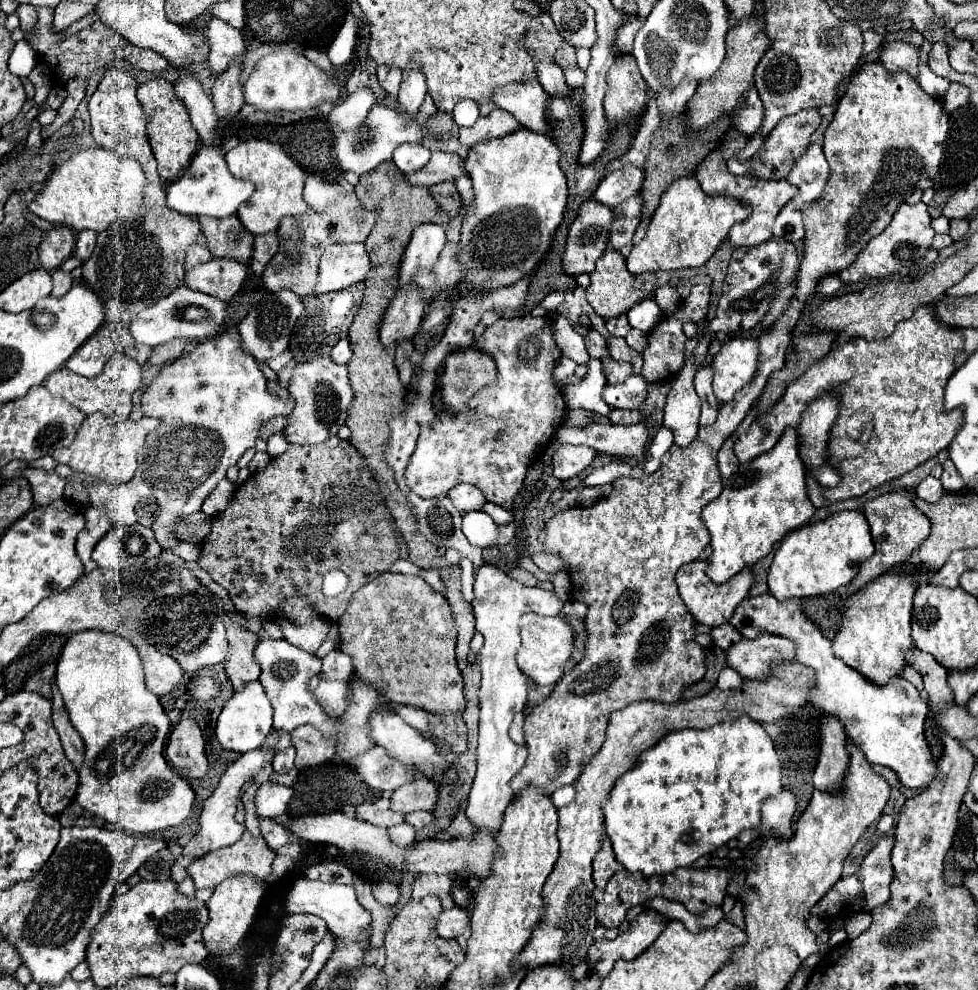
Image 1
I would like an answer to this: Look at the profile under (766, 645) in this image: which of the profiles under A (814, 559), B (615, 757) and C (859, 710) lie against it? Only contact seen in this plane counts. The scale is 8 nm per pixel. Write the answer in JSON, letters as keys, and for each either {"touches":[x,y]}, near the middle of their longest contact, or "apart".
{"A":"apart","B":{"touches":[772,672]},"C":{"touches":[777,636]}}

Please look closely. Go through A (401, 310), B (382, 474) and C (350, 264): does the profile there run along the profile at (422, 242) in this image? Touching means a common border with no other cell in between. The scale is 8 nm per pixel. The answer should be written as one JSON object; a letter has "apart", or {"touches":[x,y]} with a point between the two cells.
{"A":{"touches":[403,286]},"B":{"touches":[407,244]},"C":"apart"}

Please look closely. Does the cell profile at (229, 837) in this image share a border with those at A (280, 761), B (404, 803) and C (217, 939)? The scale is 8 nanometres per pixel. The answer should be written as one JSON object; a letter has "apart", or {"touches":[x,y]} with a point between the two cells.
{"A":{"touches":[279,751]},"B":"apart","C":"apart"}

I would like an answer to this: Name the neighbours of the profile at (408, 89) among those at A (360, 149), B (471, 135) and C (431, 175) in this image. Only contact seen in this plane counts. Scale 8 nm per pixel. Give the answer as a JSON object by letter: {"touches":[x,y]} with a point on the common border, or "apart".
{"A":{"touches":[405,111]},"B":"apart","C":"apart"}

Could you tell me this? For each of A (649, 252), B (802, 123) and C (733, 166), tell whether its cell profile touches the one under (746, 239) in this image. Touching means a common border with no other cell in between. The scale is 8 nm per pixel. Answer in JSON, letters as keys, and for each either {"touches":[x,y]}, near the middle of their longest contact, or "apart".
{"A":{"touches":[726,196]},"B":{"touches":[765,178]},"C":{"touches":[734,174]}}

